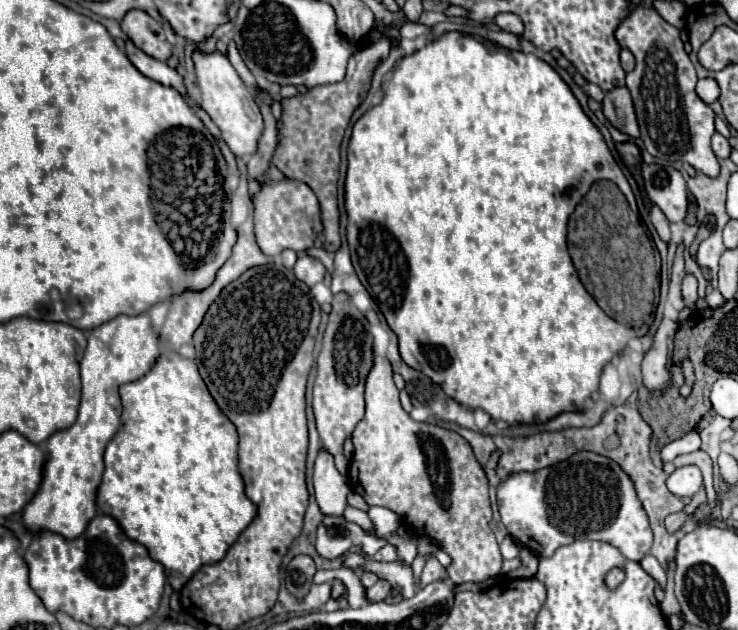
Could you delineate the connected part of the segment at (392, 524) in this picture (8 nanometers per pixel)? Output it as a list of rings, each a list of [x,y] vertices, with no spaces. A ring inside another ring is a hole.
[[[373,506],[369,508],[369,516],[375,524],[375,530],[377,530],[377,538],[387,538],[389,534],[393,534],[399,524],[401,524],[401,516],[397,512],[391,512],[389,508],[379,508],[379,506]]]

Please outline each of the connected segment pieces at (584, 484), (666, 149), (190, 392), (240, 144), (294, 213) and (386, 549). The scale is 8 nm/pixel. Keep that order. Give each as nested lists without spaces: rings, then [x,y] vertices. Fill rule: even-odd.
[[[587,450],[535,472],[511,472],[497,488],[497,506],[507,532],[539,556],[551,556],[559,546],[575,540],[601,540],[639,562],[653,544],[633,480],[615,460]]]
[[[637,6],[629,10],[629,14],[619,22],[615,38],[619,40],[621,48],[631,50],[631,54],[635,56],[635,68],[627,74],[627,88],[635,104],[635,114],[641,126],[641,140],[647,152],[667,162],[689,162],[695,170],[707,176],[719,176],[719,162],[711,150],[711,136],[715,134],[715,122],[713,122],[715,114],[695,92],[697,74],[687,52],[683,50],[683,40],[679,30],[669,22],[665,22],[653,8]]]
[[[165,350],[165,352],[159,356],[159,360],[155,362],[155,366],[153,366],[143,378],[139,378],[139,380],[135,380],[135,382],[129,382],[129,384],[123,384],[123,386],[121,386],[121,400],[123,400],[123,414],[121,414],[123,424],[121,424],[119,432],[115,434],[115,438],[109,442],[109,446],[107,446],[107,450],[105,450],[105,474],[103,474],[103,482],[101,482],[101,486],[99,486],[97,506],[99,506],[105,514],[117,518],[117,522],[119,522],[119,526],[125,530],[125,534],[127,534],[131,540],[143,544],[143,546],[149,550],[149,556],[151,556],[153,560],[157,560],[157,562],[161,562],[163,566],[167,566],[165,574],[167,574],[169,584],[173,586],[173,590],[181,590],[183,584],[185,584],[201,566],[219,562],[219,560],[227,554],[229,546],[237,540],[237,536],[239,536],[239,534],[249,526],[249,522],[255,518],[257,508],[255,508],[255,504],[247,498],[247,494],[245,494],[245,482],[243,482],[243,476],[241,476],[241,472],[239,472],[239,468],[237,468],[237,430],[235,430],[235,426],[231,424],[231,420],[227,420],[227,416],[221,412],[221,408],[215,404],[215,400],[213,400],[213,396],[209,394],[209,390],[207,390],[203,378],[199,376],[197,364],[195,364],[193,360],[189,360],[189,358],[179,356],[179,354],[173,352],[173,350]]]
[[[221,52],[213,54],[193,54],[197,86],[201,90],[201,108],[211,116],[211,120],[219,126],[221,138],[229,146],[235,156],[251,156],[259,144],[259,136],[263,134],[263,116],[259,112],[259,104],[255,102],[253,92],[243,84],[227,56]]]
[[[281,180],[281,182],[263,184],[259,194],[253,198],[253,204],[255,204],[257,244],[269,256],[281,254],[285,248],[291,248],[295,252],[309,250],[319,232],[323,230],[317,196],[305,182]]]
[[[385,544],[383,548],[379,548],[379,552],[373,556],[373,560],[381,560],[381,562],[391,562],[391,560],[397,560],[399,554],[397,554],[397,548],[393,544]]]

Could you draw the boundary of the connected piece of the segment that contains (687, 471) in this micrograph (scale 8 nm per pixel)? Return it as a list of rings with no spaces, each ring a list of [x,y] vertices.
[[[681,466],[667,476],[669,492],[679,498],[691,498],[701,486],[703,486],[703,476],[697,466]]]

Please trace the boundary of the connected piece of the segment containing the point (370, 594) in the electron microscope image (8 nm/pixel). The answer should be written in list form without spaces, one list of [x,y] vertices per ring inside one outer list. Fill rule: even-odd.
[[[379,579],[372,587],[366,589],[366,595],[372,602],[379,602],[385,600],[390,591],[391,585],[383,579]]]

